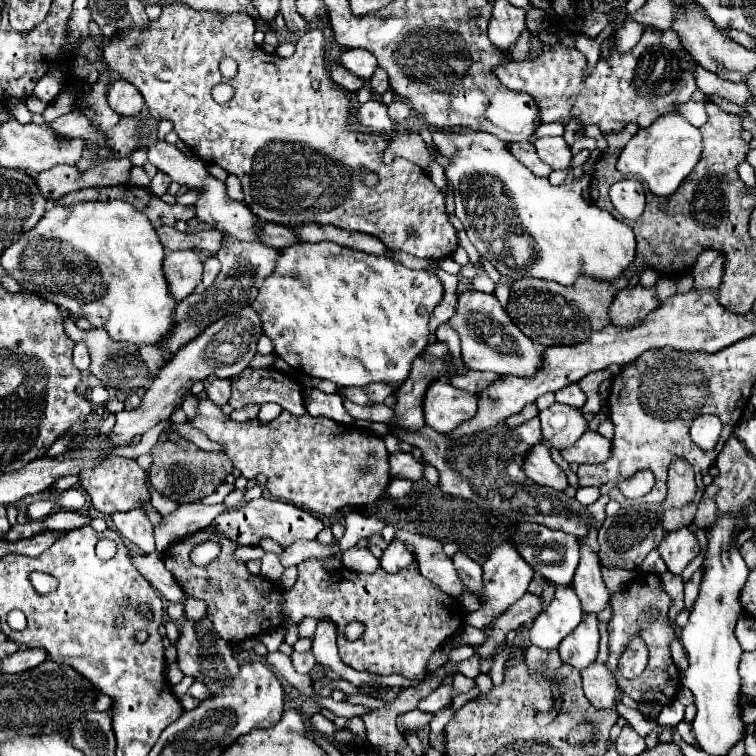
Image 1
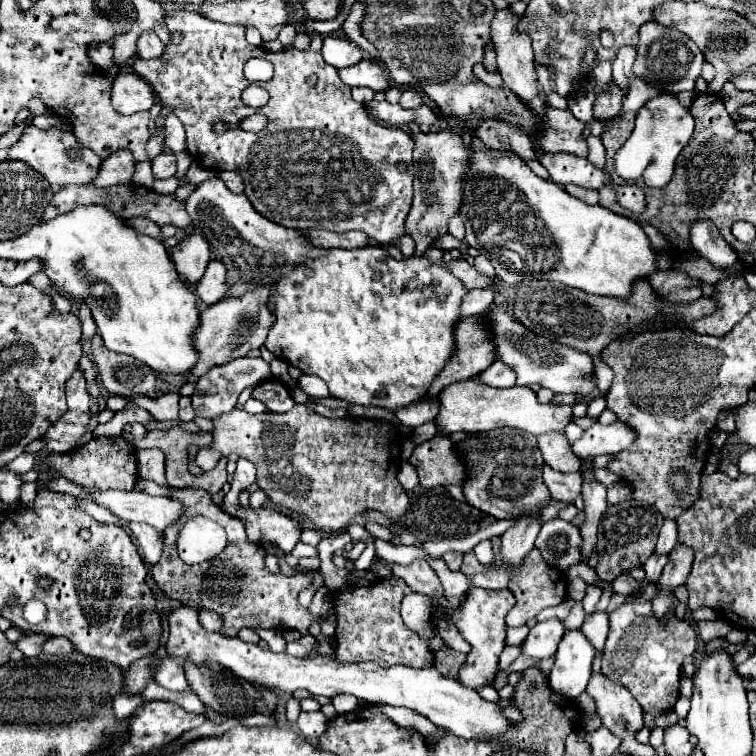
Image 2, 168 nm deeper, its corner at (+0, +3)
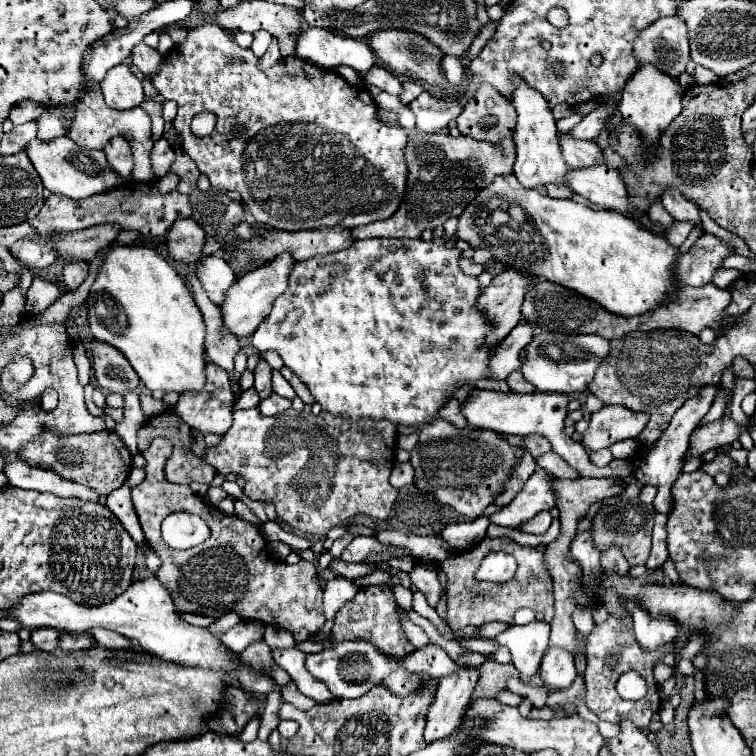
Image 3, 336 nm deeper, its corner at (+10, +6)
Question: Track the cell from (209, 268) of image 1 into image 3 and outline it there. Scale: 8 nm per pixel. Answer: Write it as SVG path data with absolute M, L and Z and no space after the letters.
M204 256L196 268L196 276L214 304L220 304L220 300L224 300L224 294L236 280L236 272L224 258L218 256Z

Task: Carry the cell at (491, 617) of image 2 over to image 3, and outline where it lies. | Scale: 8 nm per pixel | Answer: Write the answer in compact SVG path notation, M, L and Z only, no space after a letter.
M462 666L450 676L438 680L434 704L426 712L426 742L446 738L458 728L478 678L480 672L476 666Z

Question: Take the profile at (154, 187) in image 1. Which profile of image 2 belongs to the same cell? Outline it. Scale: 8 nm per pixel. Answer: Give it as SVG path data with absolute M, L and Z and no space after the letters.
M160 153L152 159L152 171L156 179L168 179L176 173L176 157L170 153Z

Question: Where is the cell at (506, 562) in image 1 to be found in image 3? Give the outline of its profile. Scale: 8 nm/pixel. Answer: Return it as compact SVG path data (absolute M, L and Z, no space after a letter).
M536 468L536 472L530 476L522 492L508 506L494 512L490 516L490 522L518 530L522 524L532 520L532 516L536 516L538 512L550 510L554 506L554 494L548 486L550 478L552 478L550 472Z

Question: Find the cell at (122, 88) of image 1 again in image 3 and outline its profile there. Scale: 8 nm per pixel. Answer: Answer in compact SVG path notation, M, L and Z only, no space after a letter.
M126 64L112 68L112 72L108 72L108 76L100 82L100 88L106 104L114 110L136 108L146 98L140 78Z

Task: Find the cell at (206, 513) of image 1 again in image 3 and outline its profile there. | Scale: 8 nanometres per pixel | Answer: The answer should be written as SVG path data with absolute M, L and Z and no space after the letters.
M22 460L10 462L4 468L4 474L8 476L10 484L22 490L36 490L36 492L52 492L56 496L68 496L68 498L80 498L84 502L98 502L104 504L106 496L100 496L90 486L66 480L58 476L56 472L48 468L32 468L24 464Z

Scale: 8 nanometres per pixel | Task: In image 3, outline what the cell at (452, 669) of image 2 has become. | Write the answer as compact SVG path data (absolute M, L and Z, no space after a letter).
M470 652L468 654L464 654L464 656L460 656L460 658L456 660L456 664L458 664L459 666L463 666L465 664L478 667L490 657L491 655L486 656L485 654Z

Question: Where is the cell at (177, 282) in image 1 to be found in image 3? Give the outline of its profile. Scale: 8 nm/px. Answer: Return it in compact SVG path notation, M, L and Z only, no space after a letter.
M190 218L176 220L166 240L168 256L186 266L196 266L196 262L202 258L204 242L206 242L206 234L194 220Z

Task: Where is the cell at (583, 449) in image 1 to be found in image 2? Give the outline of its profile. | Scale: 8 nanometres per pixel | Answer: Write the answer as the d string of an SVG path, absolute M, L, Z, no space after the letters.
M614 421L610 425L594 423L584 435L572 445L572 451L578 457L596 457L596 455L616 455L626 449L636 439L632 427L626 427L622 421Z

